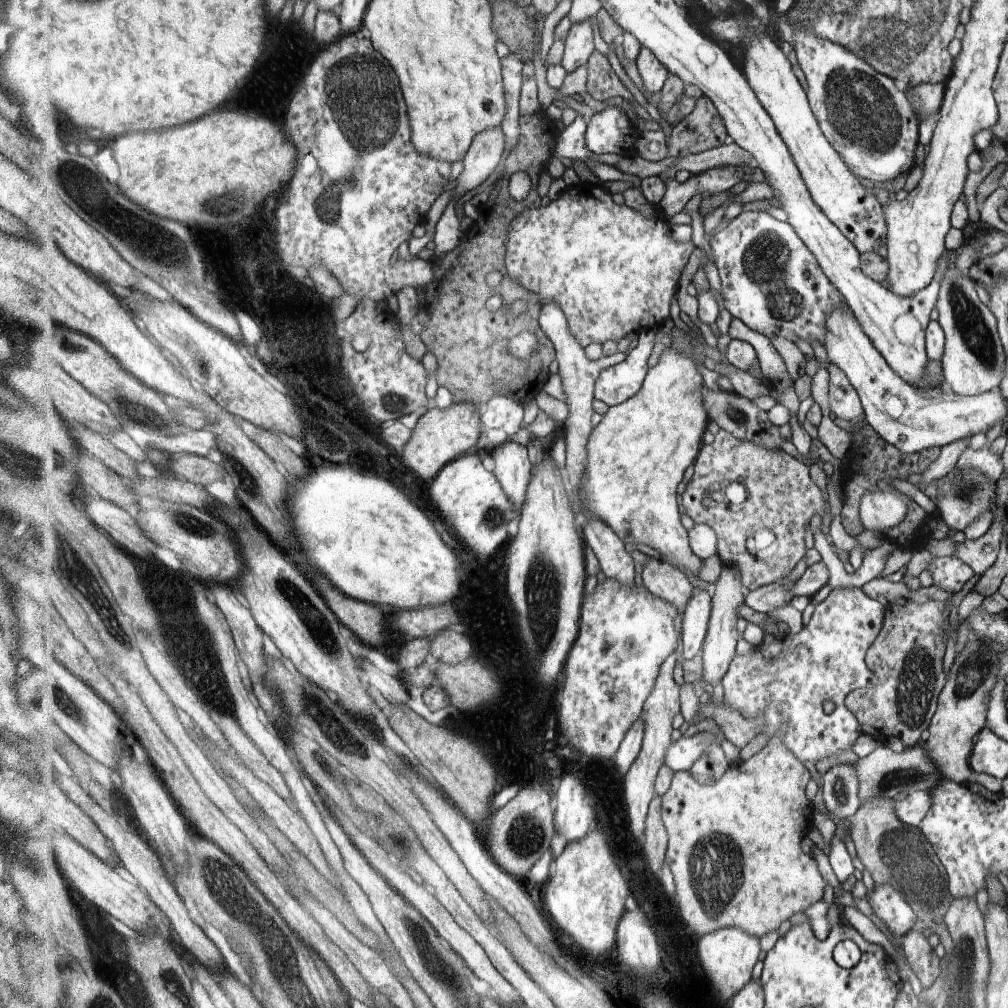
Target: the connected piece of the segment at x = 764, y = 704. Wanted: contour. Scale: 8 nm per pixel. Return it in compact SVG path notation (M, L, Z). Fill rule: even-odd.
M839 588L837 592L830 592L827 598L819 603L810 618L808 624L800 630L800 633L792 634L788 633L784 638L777 638L771 644L762 644L758 645L754 654L741 654L735 655L731 666L727 671L727 674L722 678L722 686L724 687L724 702L729 704L729 709L737 710L740 713L740 716L744 717L745 720L755 720L755 718L763 718L763 729L762 734L767 734L769 738L781 738L786 747L791 752L795 752L795 755L798 756L803 762L811 762L811 764L817 764L825 758L831 758L835 754L841 754L843 750L851 750L853 744L857 742L857 738L861 736L862 726L859 724L859 720L855 718L855 714L851 712L850 708L847 708L846 698L858 688L867 688L871 686L876 680L877 674L867 666L866 656L868 651L875 640L878 639L879 634L883 630L883 625L885 624L886 619L886 605L884 605L879 599L875 600L870 596L867 596L866 592L863 592L861 588ZM831 701L835 705L834 711L831 714L827 714L823 710L823 702Z

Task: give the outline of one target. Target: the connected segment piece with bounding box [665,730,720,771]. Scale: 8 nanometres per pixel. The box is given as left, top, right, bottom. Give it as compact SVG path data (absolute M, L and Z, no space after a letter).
M707 730L688 738L680 738L667 750L665 766L675 771L689 771L710 743L720 746L716 736Z

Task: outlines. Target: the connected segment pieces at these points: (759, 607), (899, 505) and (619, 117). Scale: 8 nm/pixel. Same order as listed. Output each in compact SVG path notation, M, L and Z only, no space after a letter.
M785 576L785 578L773 584L758 588L753 592L748 592L745 604L755 610L755 612L765 613L773 608L783 607L793 602L795 598L793 588L797 586L797 581L790 581Z
M893 488L867 492L861 498L861 522L865 530L877 532L884 539L887 528L895 526L905 514L907 497Z
M607 106L588 122L587 146L595 154L610 152L621 157L638 156L637 142L643 138L643 133L623 108Z

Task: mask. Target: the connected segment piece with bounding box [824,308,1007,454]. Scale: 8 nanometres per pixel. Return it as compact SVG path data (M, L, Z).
M835 308L827 316L826 354L847 374L862 400L866 420L875 432L895 446L903 454L941 448L955 440L987 432L997 422L1005 420L1005 400L999 389L991 389L978 395L959 396L951 390L935 398L921 396L887 364L886 357L873 342L853 311Z

